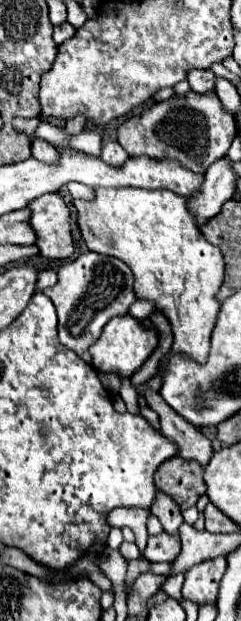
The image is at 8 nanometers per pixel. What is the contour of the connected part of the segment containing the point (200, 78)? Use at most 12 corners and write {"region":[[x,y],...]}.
{"region":[[191,69],[187,81],[193,91],[213,91],[215,75],[209,69]]}

